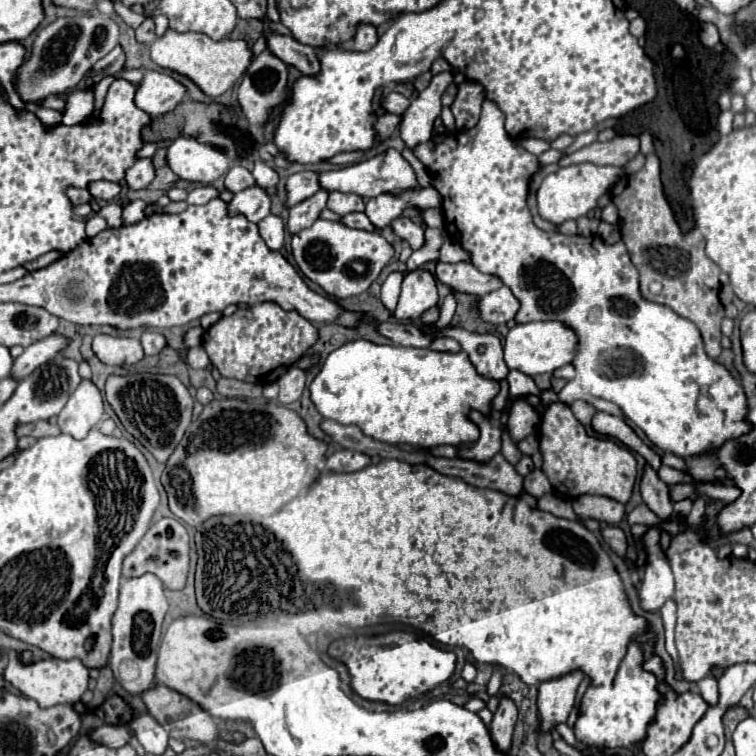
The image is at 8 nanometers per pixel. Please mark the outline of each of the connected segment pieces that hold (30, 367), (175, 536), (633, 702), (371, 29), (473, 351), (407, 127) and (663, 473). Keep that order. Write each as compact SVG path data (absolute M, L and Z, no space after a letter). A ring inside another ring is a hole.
M52 334L50 338L44 338L32 346L28 346L24 350L22 356L18 356L14 360L14 366L12 366L12 376L16 380L20 378L26 378L28 374L32 374L38 366L42 366L44 362L48 362L50 358L54 358L56 354L60 354L66 346L70 344L70 340L64 336L64 334Z
M160 518L154 526L150 526L150 530L144 534L144 538L138 542L138 546L132 550L132 554L126 556L122 574L140 576L140 574L152 572L164 582L164 586L168 586L172 590L180 590L180 588L184 588L186 574L188 574L188 562L190 562L188 542L190 542L190 536L182 522L178 522L174 518Z
M632 638L628 644L628 652L622 658L618 672L610 688L606 686L588 686L578 704L578 718L574 724L576 740L584 746L606 746L606 748L632 748L636 750L646 740L646 726L654 722L654 714L658 712L658 702L662 694L658 694L658 678L644 668L644 650L642 644Z
M370 24L358 26L358 32L356 32L356 36L354 36L354 48L356 48L356 50L366 52L366 50L370 50L376 42L378 42L376 26L370 26Z
M448 328L438 332L442 336L452 336L460 342L462 350L470 356L470 362L480 376L502 382L508 376L508 368L502 358L502 344L494 334L472 334L462 328Z
M440 72L432 78L430 86L418 94L418 98L412 100L410 108L402 114L402 122L400 122L400 138L404 140L404 144L412 150L414 146L428 142L432 138L432 128L434 128L434 120L440 116L442 104L440 104L440 96L442 92L448 88L448 84L452 82L452 74L450 72Z
M660 466L660 470L658 470L658 478L660 478L662 482L666 482L668 486L674 484L674 482L686 482L686 480L690 480L684 472L674 470L674 468L668 468L668 466Z

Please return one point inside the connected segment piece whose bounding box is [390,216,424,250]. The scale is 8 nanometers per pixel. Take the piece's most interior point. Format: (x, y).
(413, 234)

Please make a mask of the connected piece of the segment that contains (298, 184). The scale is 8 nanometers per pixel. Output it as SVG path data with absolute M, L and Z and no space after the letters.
M306 170L306 172L298 172L298 174L292 174L288 180L286 180L286 208L292 208L296 206L298 202L314 196L316 192L320 190L318 186L318 174L312 172L312 170Z

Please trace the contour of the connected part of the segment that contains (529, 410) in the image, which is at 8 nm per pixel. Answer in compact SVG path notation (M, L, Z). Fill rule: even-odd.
M520 396L518 400L514 400L514 404L508 412L508 422L506 422L506 430L512 438L512 442L518 444L526 436L538 432L538 424L540 424L540 418L536 414L536 408L532 404L528 404L526 396Z

